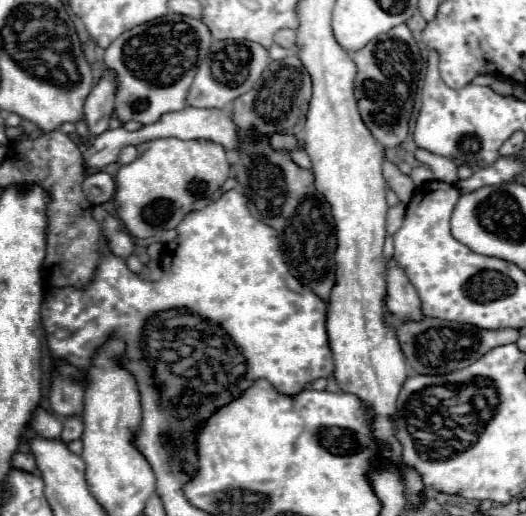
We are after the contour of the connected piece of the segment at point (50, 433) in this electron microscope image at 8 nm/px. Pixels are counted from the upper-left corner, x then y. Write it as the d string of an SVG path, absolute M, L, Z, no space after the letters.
M41 407L35 411L31 427L45 439L61 439L61 423L59 423L59 419L49 415Z

